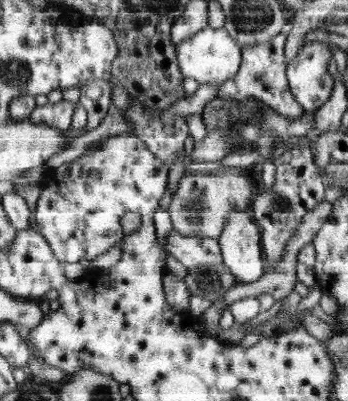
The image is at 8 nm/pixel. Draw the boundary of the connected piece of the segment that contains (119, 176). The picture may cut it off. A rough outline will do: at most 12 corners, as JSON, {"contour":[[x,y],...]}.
{"contour":[[138,136],[45,171],[35,227],[63,263],[155,213],[170,167]]}

